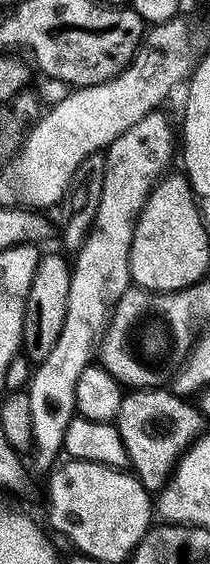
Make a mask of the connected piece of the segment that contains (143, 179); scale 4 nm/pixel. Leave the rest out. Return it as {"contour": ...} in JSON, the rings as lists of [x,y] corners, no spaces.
{"contour":[[[163,110],[141,118],[137,126],[125,130],[125,134],[105,149],[105,186],[101,190],[101,206],[97,206],[91,233],[73,258],[65,326],[61,326],[61,338],[57,338],[57,346],[49,350],[49,358],[34,365],[31,382],[25,389],[33,413],[33,448],[36,451],[35,464],[39,468],[50,469],[60,459],[65,430],[69,430],[69,422],[77,415],[77,378],[81,378],[81,370],[92,363],[115,311],[115,303],[133,284],[129,258],[135,223],[147,195],[170,169],[167,167],[174,156],[176,159],[177,132],[171,129],[171,120]]]}

